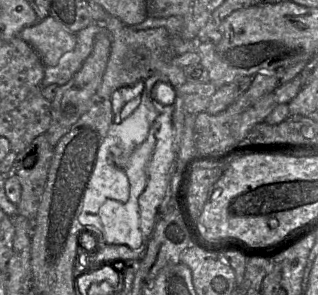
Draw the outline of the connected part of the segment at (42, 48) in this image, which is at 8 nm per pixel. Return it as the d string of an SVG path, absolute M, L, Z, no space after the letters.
M46 16L41 22L24 28L20 38L31 45L39 54L45 66L56 66L60 59L73 51L76 45L76 33L72 33L52 16Z

